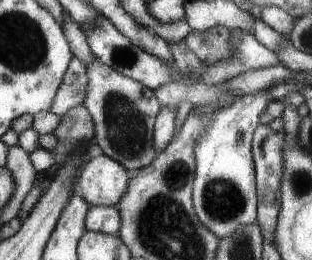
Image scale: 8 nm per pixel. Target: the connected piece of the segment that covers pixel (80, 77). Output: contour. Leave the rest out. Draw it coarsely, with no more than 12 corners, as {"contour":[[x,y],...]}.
{"contour":[[74,56],[50,111],[61,117],[83,104],[86,65]]}

